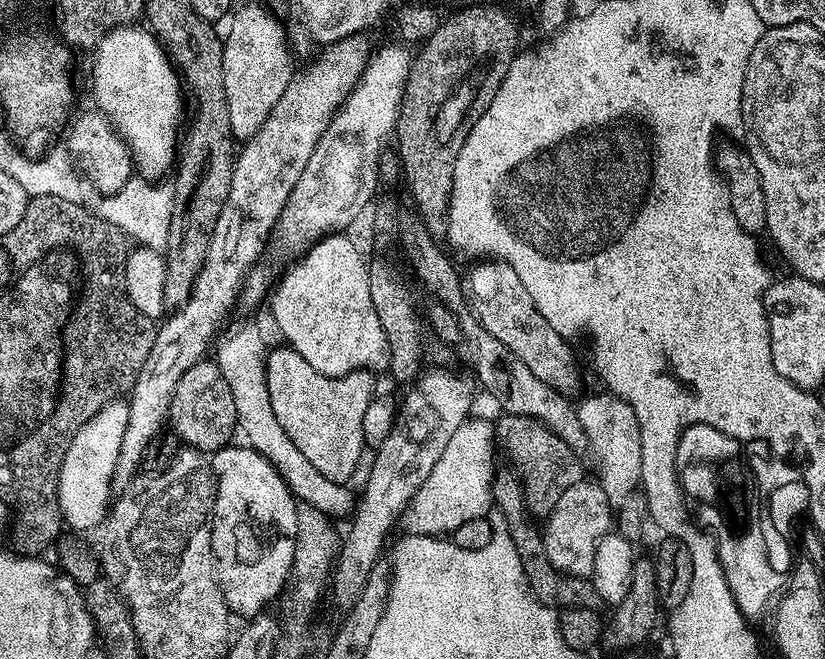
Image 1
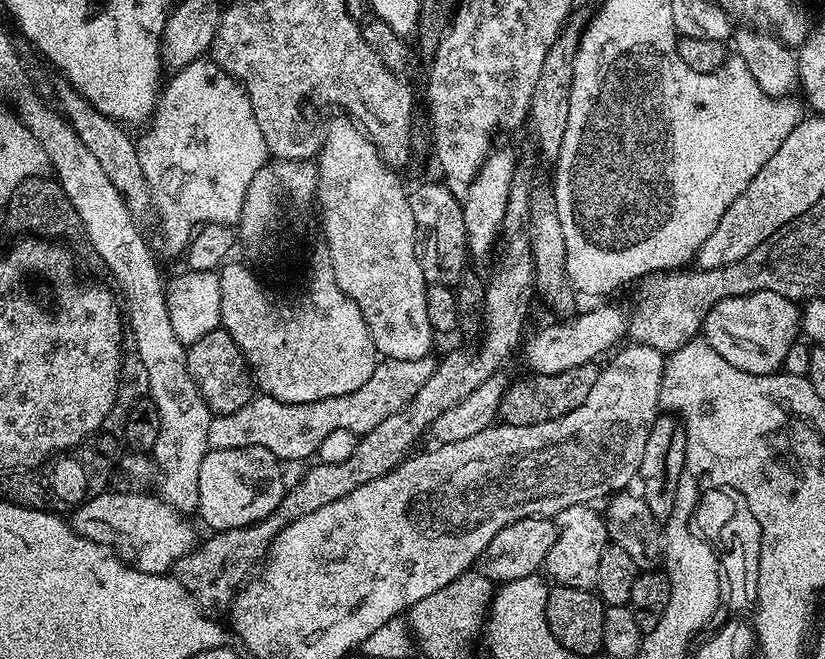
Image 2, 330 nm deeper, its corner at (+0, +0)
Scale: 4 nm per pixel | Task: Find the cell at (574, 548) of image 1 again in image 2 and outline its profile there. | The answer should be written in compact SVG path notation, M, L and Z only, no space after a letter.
M579 504L578 506L566 506L554 518L557 537L554 538L554 546L544 560L543 567L547 575L553 576L553 581L562 586L574 586L575 588L595 589L599 582L599 562L604 559L606 549L609 547L605 517L595 512L592 504Z

